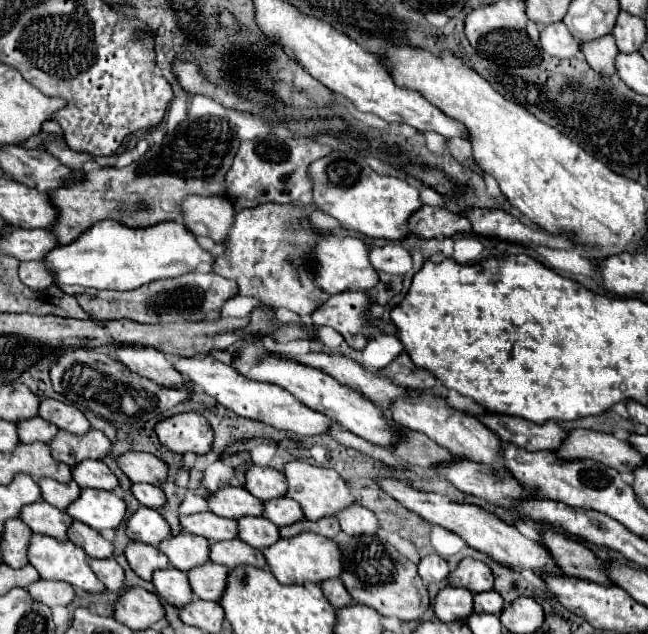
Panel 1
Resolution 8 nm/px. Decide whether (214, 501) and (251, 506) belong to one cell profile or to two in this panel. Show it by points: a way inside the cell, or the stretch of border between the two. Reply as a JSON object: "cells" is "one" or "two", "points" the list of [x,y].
{"cells":"one","points":[[242,507]]}

